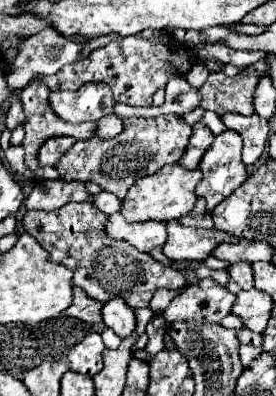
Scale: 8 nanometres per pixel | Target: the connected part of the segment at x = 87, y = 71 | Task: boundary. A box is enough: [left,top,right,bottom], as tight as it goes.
[42,29,224,105]

